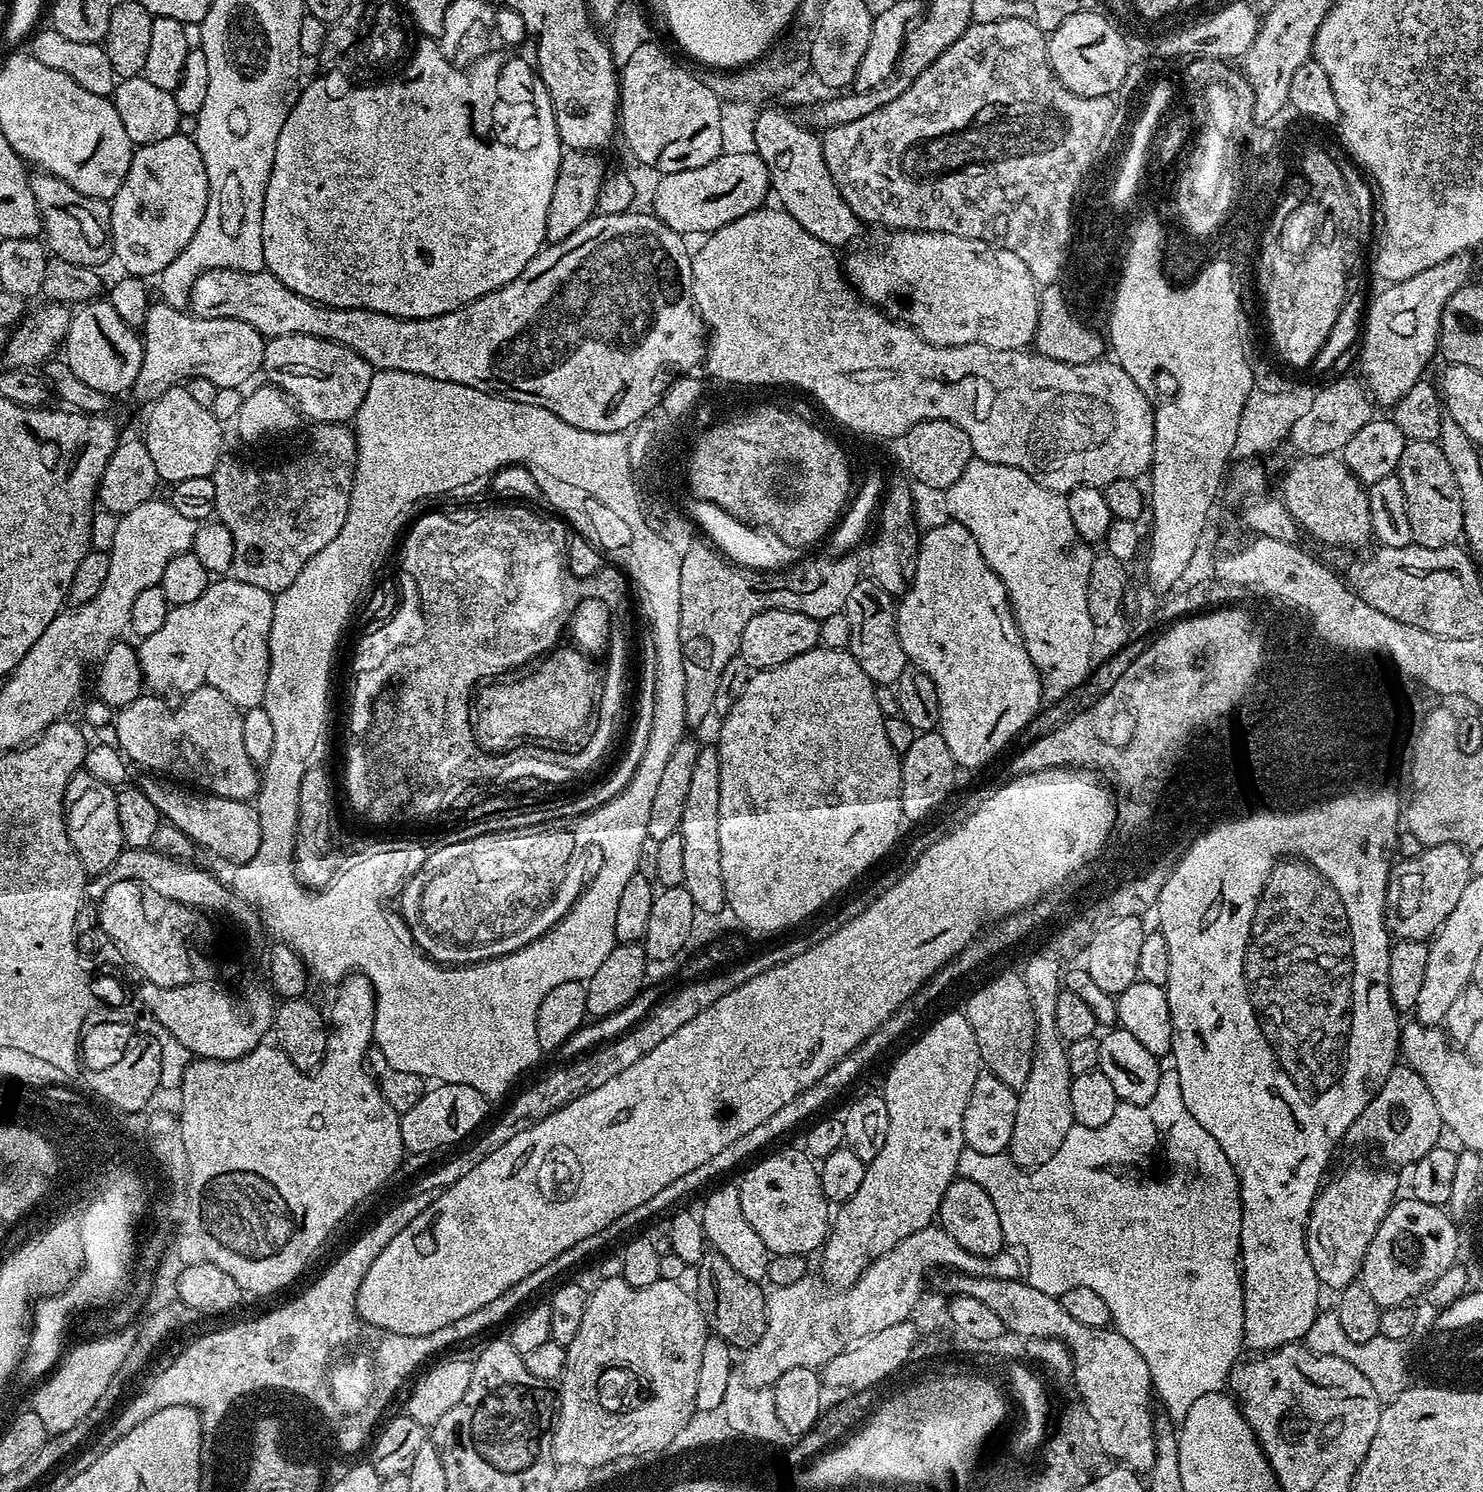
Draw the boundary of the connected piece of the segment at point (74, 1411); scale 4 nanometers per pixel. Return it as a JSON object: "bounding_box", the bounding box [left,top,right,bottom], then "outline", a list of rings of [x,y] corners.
{"bounding_box":[36,1336,130,1434],"outline":[[[116,1336],[116,1340],[100,1344],[87,1344],[71,1353],[72,1356],[68,1356],[68,1363],[64,1364],[61,1372],[50,1378],[42,1390],[38,1390],[36,1407],[40,1416],[43,1416],[49,1434],[70,1430],[70,1426],[82,1422],[82,1418],[94,1410],[98,1401],[109,1395],[107,1392],[112,1379],[121,1375],[122,1362],[126,1362],[126,1354],[130,1354],[128,1336]]]}

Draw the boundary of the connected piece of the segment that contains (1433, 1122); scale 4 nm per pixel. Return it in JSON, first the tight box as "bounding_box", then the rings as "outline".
{"bounding_box":[1346,1062,1445,1166],"outline":[[[1400,1062],[1386,1074],[1382,1090],[1378,1090],[1366,1110],[1354,1118],[1346,1140],[1352,1144],[1373,1144],[1385,1165],[1411,1166],[1422,1158],[1422,1154],[1430,1154],[1430,1150],[1441,1143],[1440,1135],[1445,1132],[1444,1119],[1438,1110],[1438,1102],[1434,1102],[1434,1094],[1430,1094],[1430,1086],[1426,1086],[1422,1074]]]}

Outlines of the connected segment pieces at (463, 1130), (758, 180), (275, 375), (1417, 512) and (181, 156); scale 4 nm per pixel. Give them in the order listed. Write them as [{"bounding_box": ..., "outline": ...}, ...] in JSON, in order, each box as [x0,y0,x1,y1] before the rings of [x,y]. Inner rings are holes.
[{"bounding_box":[400,1083,489,1153],"outline":[[[437,1083],[429,1087],[417,1104],[402,1113],[400,1129],[402,1142],[409,1153],[436,1152],[448,1148],[459,1140],[467,1141],[472,1131],[488,1116],[489,1097],[483,1096],[474,1086]],[[469,1135],[469,1136],[468,1136]],[[468,1136],[468,1137],[467,1137]]]},{"bounding_box":[651,150,770,234],"outline":[[[754,150],[721,152],[714,162],[694,170],[665,172],[659,177],[656,193],[652,196],[651,211],[670,230],[681,234],[716,232],[722,226],[750,214],[769,199],[770,185],[766,162]]]},{"bounding_box":[262,336,374,425],"outline":[[[274,336],[265,343],[262,376],[265,376],[271,387],[280,389],[301,413],[304,412],[316,424],[347,425],[355,421],[356,412],[362,406],[362,398],[366,398],[366,390],[370,390],[370,378],[374,369],[353,348],[335,344],[313,336]]]},{"bounding_box":[1395,441,1464,548],"outline":[[[1407,441],[1395,475],[1402,482],[1402,494],[1406,494],[1412,543],[1427,548],[1457,543],[1464,535],[1462,497],[1458,494],[1458,482],[1454,482],[1454,470],[1450,470],[1439,443]]]},{"bounding_box":[110,134,208,278],"outline":[[[177,134],[170,138],[162,138],[162,142],[150,142],[139,145],[132,153],[130,170],[126,170],[126,178],[110,201],[110,235],[112,238],[112,256],[124,267],[125,273],[148,278],[148,275],[159,274],[163,268],[170,266],[182,250],[194,238],[194,230],[198,230],[198,222],[202,222],[202,214],[206,214],[208,201],[208,179],[206,178],[206,162],[202,162],[202,154],[198,150],[195,139],[191,135]]]}]

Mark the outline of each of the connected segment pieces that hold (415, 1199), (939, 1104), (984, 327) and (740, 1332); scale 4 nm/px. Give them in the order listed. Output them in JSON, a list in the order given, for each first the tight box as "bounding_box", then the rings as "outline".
[{"bounding_box":[87,1190,560,1460],"outline":[[[419,1190],[413,1192],[413,1196],[398,1201],[389,1212],[382,1213],[301,1296],[286,1301],[281,1308],[276,1308],[273,1312],[258,1317],[257,1320],[244,1320],[241,1324],[232,1324],[229,1328],[220,1328],[217,1332],[208,1332],[205,1336],[190,1341],[117,1416],[115,1413],[95,1433],[94,1439],[87,1445],[89,1457],[92,1460],[102,1458],[102,1454],[106,1454],[106,1450],[110,1450],[114,1442],[130,1434],[134,1426],[146,1422],[150,1414],[166,1410],[166,1406],[200,1404],[200,1408],[204,1408],[204,1420],[208,1420],[208,1428],[212,1428],[212,1424],[220,1420],[229,1400],[237,1396],[237,1393],[245,1392],[245,1389],[255,1388],[256,1384],[284,1384],[284,1388],[296,1388],[296,1392],[312,1396],[312,1400],[316,1400],[316,1404],[320,1404],[320,1408],[324,1408],[324,1412],[332,1416],[332,1424],[340,1428],[340,1440],[344,1440],[344,1454],[354,1454],[364,1443],[364,1447],[369,1443],[374,1429],[381,1423],[380,1415],[387,1410],[388,1403],[396,1396],[396,1391],[404,1383],[407,1385],[410,1378],[417,1375],[421,1366],[427,1365],[433,1357],[440,1354],[435,1352],[440,1352],[443,1348],[458,1343],[459,1340],[468,1340],[471,1336],[502,1323],[504,1319],[507,1321],[527,1296],[534,1295],[547,1280],[555,1281],[560,1276],[556,1268],[542,1266],[542,1270],[534,1270],[536,1276],[532,1274],[532,1280],[522,1278],[524,1284],[518,1282],[518,1286],[506,1290],[506,1294],[494,1298],[494,1302],[482,1306],[482,1310],[474,1310],[474,1314],[466,1314],[466,1318],[458,1318],[458,1322],[442,1326],[442,1330],[434,1330],[425,1336],[403,1336],[388,1332],[384,1328],[375,1328],[372,1324],[365,1324],[356,1311],[356,1289],[362,1286],[362,1278],[366,1278],[370,1262],[374,1262],[374,1258],[378,1258],[378,1254],[386,1250],[390,1238],[394,1238],[398,1230],[410,1226],[410,1222],[414,1222],[414,1218],[418,1218],[418,1214],[426,1210],[426,1206],[430,1206],[432,1201],[431,1192]]]},{"bounding_box":[822,1010,982,1290],"outline":[[[960,1010],[948,1012],[945,1016],[938,1017],[937,1020],[893,1062],[892,1069],[889,1070],[888,1077],[884,1080],[884,1089],[882,1089],[882,1095],[886,1102],[886,1114],[890,1114],[890,1126],[886,1134],[886,1143],[883,1144],[882,1150],[878,1150],[878,1158],[871,1160],[865,1167],[864,1177],[858,1186],[858,1191],[854,1193],[854,1198],[850,1198],[835,1209],[828,1238],[822,1245],[825,1276],[823,1276],[823,1279],[827,1281],[833,1289],[843,1290],[849,1288],[879,1256],[886,1254],[890,1250],[894,1250],[894,1246],[898,1246],[898,1242],[902,1242],[904,1238],[910,1238],[910,1234],[914,1234],[918,1230],[929,1227],[929,1225],[937,1219],[942,1198],[946,1194],[950,1182],[957,1179],[958,1176],[956,1171],[958,1158],[966,1146],[964,1143],[964,1131],[962,1130],[962,1118],[966,1110],[966,1102],[970,1102],[970,1090],[974,1090],[974,1082],[978,1078],[980,1071],[982,1071],[982,1065],[980,1055],[978,1054],[978,1042],[974,1042],[974,1030],[970,1030],[970,1022],[964,1017],[963,1011]]]},{"bounding_box":[842,230,1040,350],"outline":[[[892,230],[887,235],[877,252],[856,252],[842,264],[851,287],[867,303],[875,304],[891,319],[908,325],[936,348],[981,344],[998,350],[1024,350],[1035,341],[1040,294],[1036,279],[1018,254],[1010,254],[1010,250],[997,248],[995,244],[945,232]]]},{"bounding_box":[694,1250,768,1349],"outline":[[[711,1250],[704,1253],[698,1271],[700,1271],[700,1285],[694,1288],[694,1295],[709,1329],[733,1349],[753,1348],[758,1338],[766,1334],[768,1298],[765,1289],[760,1289],[761,1285],[757,1281],[742,1278],[742,1274],[738,1274],[738,1270],[734,1270],[734,1266],[730,1266],[730,1262],[722,1258],[722,1254]]]}]

